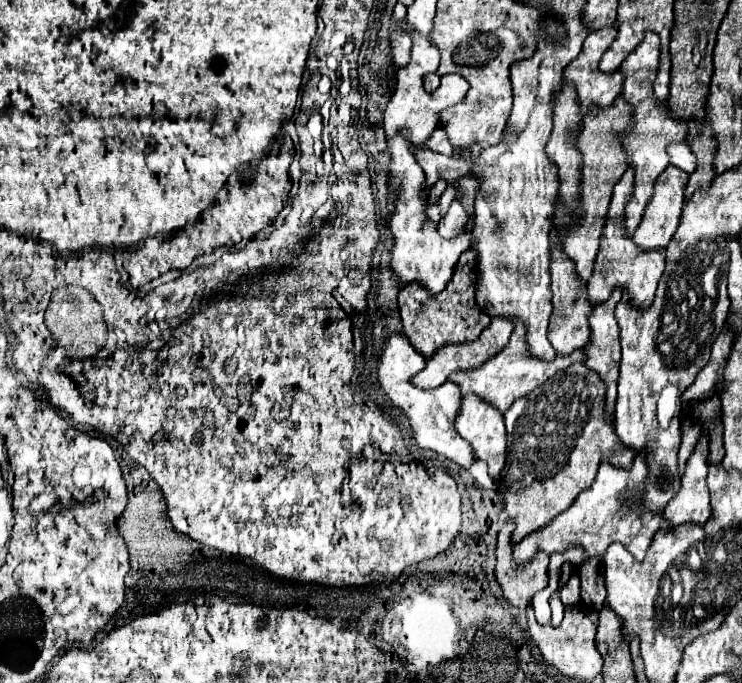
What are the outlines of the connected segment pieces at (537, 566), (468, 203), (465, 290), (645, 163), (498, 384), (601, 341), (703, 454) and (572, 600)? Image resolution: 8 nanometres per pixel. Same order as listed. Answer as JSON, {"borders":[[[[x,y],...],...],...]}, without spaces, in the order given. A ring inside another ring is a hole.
{"borders":[[[[506,522],[506,526],[498,534],[494,574],[496,574],[496,582],[502,588],[504,598],[512,606],[524,610],[524,608],[528,608],[532,596],[538,590],[544,590],[546,584],[548,584],[548,574],[546,574],[548,556],[538,554],[530,562],[530,566],[528,564],[522,566],[522,568],[514,566],[512,560],[510,560],[510,552],[512,552],[510,536],[512,536],[512,530],[514,530],[514,524]]],[[[470,172],[470,174],[466,174],[466,176],[462,176],[462,178],[454,180],[454,182],[448,182],[448,184],[456,188],[456,192],[458,192],[458,194],[456,194],[456,200],[464,206],[468,218],[472,218],[472,216],[474,216],[476,194],[478,194],[478,190],[480,190],[482,180],[480,180],[474,172]]],[[[468,250],[458,260],[454,268],[454,278],[446,284],[442,294],[430,296],[420,284],[410,284],[398,294],[398,312],[404,324],[404,336],[410,344],[424,356],[430,358],[438,348],[446,344],[462,344],[480,336],[480,332],[490,324],[490,318],[478,310],[474,302],[474,264],[476,264],[476,250]],[[468,266],[468,272],[464,270]],[[472,272],[472,278],[470,278]]],[[[646,34],[644,42],[620,66],[622,98],[632,106],[630,130],[624,130],[620,134],[622,146],[624,146],[626,156],[628,156],[628,168],[634,170],[634,190],[632,190],[630,200],[626,202],[626,208],[624,208],[626,238],[630,238],[634,234],[634,230],[638,228],[638,222],[642,218],[644,206],[646,206],[646,202],[652,196],[654,180],[670,164],[668,162],[668,154],[666,154],[668,142],[684,142],[686,134],[688,134],[688,126],[684,122],[682,124],[674,122],[668,106],[662,110],[662,108],[658,108],[658,104],[654,100],[652,82],[654,82],[656,72],[658,72],[658,56],[660,56],[660,38],[656,34]]],[[[516,322],[510,342],[506,344],[506,348],[500,354],[486,360],[480,368],[466,370],[466,372],[454,372],[448,376],[448,380],[460,388],[462,396],[472,392],[478,398],[482,398],[484,402],[498,408],[500,412],[506,412],[512,406],[512,402],[516,402],[518,398],[522,398],[528,392],[532,392],[534,388],[538,388],[542,382],[546,382],[558,370],[560,370],[560,360],[542,362],[542,360],[536,360],[530,356],[528,348],[526,348],[526,338],[524,338],[524,326],[522,326],[522,322]]],[[[614,290],[612,296],[594,306],[590,314],[590,326],[594,338],[586,346],[586,366],[596,370],[602,380],[618,380],[620,370],[620,328],[614,320],[614,306],[622,298],[622,290]]],[[[702,436],[694,448],[694,454],[690,454],[684,476],[682,476],[682,488],[674,496],[674,500],[664,508],[664,519],[672,526],[678,524],[706,524],[706,520],[712,514],[710,508],[710,494],[706,486],[708,476],[708,438]]],[[[570,576],[570,580],[560,590],[560,594],[562,594],[564,606],[570,606],[570,604],[578,606],[580,604],[580,580],[578,580],[578,576]]]]}

